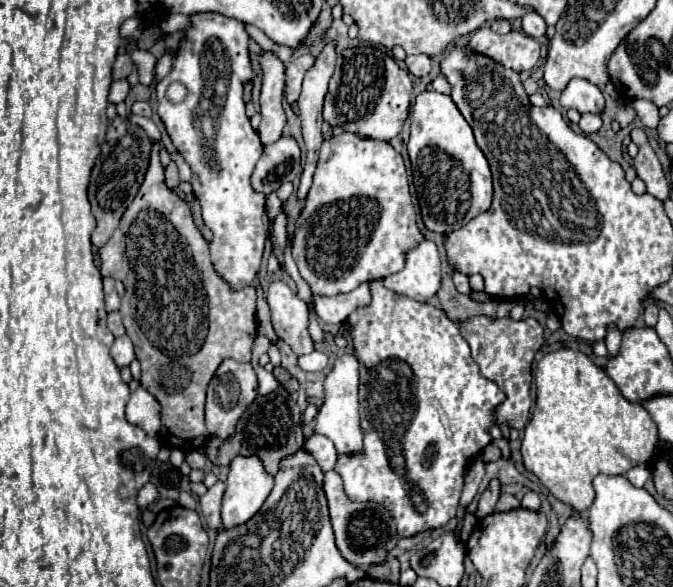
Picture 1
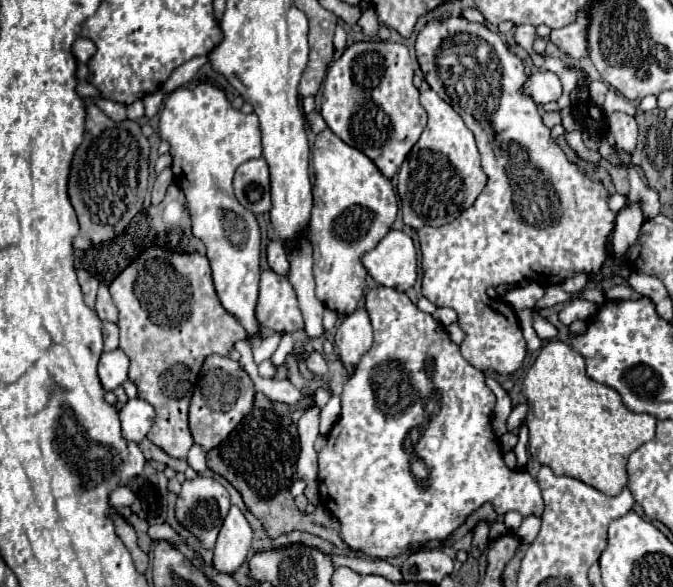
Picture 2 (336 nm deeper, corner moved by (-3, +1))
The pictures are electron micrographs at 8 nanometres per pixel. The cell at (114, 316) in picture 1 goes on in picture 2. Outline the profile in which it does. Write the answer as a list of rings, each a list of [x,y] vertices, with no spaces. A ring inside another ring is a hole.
[[[103,321],[101,331],[103,331],[103,343],[105,343],[103,351],[113,351],[113,349],[117,349],[117,345],[119,345],[119,327],[117,327],[115,323]]]

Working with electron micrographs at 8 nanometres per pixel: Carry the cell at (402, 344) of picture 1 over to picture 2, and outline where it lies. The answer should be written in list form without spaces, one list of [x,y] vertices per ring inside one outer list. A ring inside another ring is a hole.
[[[375,287],[365,297],[365,309],[367,309],[369,319],[371,319],[373,329],[375,329],[375,341],[373,341],[371,349],[357,363],[353,377],[343,387],[343,393],[341,393],[341,403],[343,403],[341,417],[333,425],[333,429],[329,431],[327,447],[323,451],[319,451],[321,503],[337,517],[337,521],[341,525],[341,539],[345,541],[345,545],[349,549],[353,549],[353,551],[361,551],[363,555],[375,557],[375,559],[397,557],[397,555],[401,555],[405,551],[421,549],[427,541],[449,537],[485,501],[489,501],[495,507],[497,515],[505,515],[509,511],[517,511],[523,517],[529,517],[529,515],[537,515],[539,517],[543,513],[545,505],[543,505],[543,497],[541,497],[537,481],[527,471],[513,471],[513,469],[509,469],[505,465],[505,461],[503,461],[503,453],[499,449],[499,441],[497,441],[497,437],[495,437],[495,433],[491,429],[491,413],[493,413],[493,407],[495,407],[495,395],[485,385],[485,375],[479,369],[475,369],[473,365],[469,365],[461,357],[459,347],[447,337],[445,329],[441,325],[437,325],[431,315],[419,311],[417,305],[413,305],[411,299],[405,293],[399,293],[399,291],[391,289],[391,287]],[[389,377],[393,381],[401,377],[401,381],[397,383],[397,389],[387,389]],[[425,393],[435,393],[435,409],[433,409],[433,403],[429,407],[427,407],[427,401],[423,403],[421,395],[425,395]]]

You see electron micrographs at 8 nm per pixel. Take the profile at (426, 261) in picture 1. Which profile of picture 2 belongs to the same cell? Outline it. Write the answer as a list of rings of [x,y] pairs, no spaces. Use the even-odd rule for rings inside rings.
[[[391,229],[371,251],[361,255],[361,263],[375,283],[407,291],[417,281],[417,249],[403,231]]]

